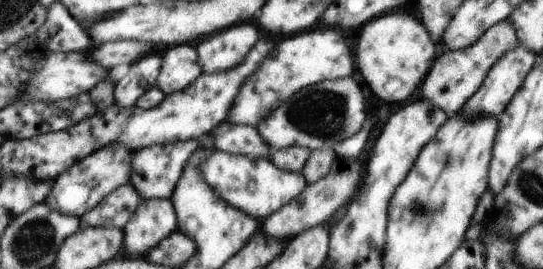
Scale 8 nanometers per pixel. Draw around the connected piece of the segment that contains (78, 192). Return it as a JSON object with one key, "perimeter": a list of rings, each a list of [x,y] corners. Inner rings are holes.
{"perimeter":[[[116,143],[95,151],[94,154],[75,163],[70,170],[55,179],[54,189],[46,201],[47,204],[54,211],[81,218],[98,207],[113,191],[128,184],[131,159],[132,151]]]}

